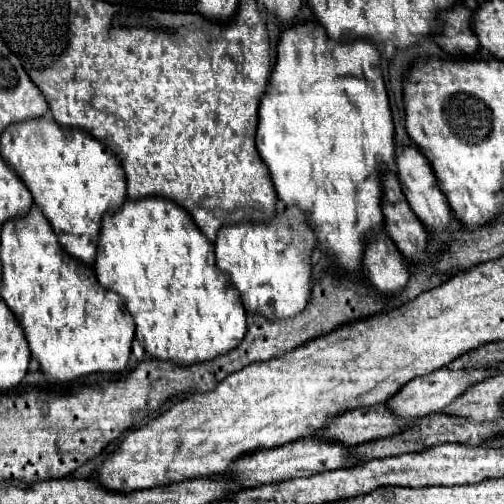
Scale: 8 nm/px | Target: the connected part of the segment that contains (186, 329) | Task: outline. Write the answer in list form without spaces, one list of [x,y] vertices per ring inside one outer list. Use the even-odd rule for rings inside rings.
[[[127,198],[115,212],[107,212],[103,218],[97,240],[95,274],[105,288],[125,298],[125,306],[137,326],[137,338],[149,356],[189,366],[227,354],[243,340],[247,312],[243,312],[239,292],[235,292],[235,288],[227,284],[227,276],[215,268],[213,252],[213,244],[195,226],[193,218],[169,198]]]

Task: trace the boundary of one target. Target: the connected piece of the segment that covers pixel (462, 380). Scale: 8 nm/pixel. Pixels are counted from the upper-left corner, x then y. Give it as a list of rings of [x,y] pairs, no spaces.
[[[441,368],[435,370],[427,376],[419,376],[411,382],[407,382],[395,396],[393,400],[387,402],[387,408],[391,408],[391,412],[395,412],[395,416],[407,416],[407,420],[415,420],[415,418],[423,418],[435,412],[441,412],[447,404],[451,404],[457,396],[461,396],[469,386],[485,380],[491,376],[491,368],[471,368],[471,370],[449,370],[449,368]]]

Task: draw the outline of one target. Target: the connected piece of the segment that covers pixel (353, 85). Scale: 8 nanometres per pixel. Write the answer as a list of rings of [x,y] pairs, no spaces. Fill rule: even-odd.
[[[305,22],[305,24],[295,24],[287,30],[283,30],[279,46],[277,46],[277,64],[273,68],[271,80],[267,84],[267,90],[263,94],[261,100],[261,108],[259,108],[259,130],[257,130],[257,150],[263,158],[263,162],[267,164],[267,168],[271,170],[271,178],[277,190],[279,200],[285,206],[297,204],[305,214],[307,214],[307,222],[311,224],[311,228],[319,230],[319,244],[323,248],[327,248],[329,254],[333,254],[337,258],[337,262],[345,268],[345,270],[359,270],[361,268],[361,260],[363,260],[363,246],[365,246],[365,238],[369,232],[375,232],[377,228],[381,228],[383,224],[383,212],[379,206],[381,200],[381,170],[383,166],[391,164],[395,160],[395,142],[393,142],[393,120],[391,120],[391,108],[389,108],[389,98],[383,78],[381,78],[379,70],[379,50],[375,44],[371,44],[369,40],[351,40],[351,42],[335,42],[325,34],[325,28],[317,22]]]

